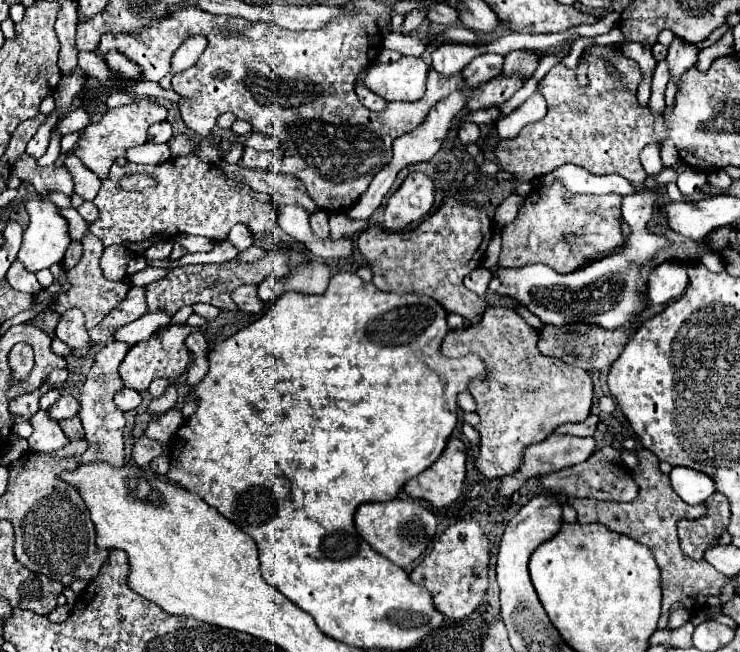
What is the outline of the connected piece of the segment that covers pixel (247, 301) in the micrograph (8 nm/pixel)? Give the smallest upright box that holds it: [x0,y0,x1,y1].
[232,285,264,313]

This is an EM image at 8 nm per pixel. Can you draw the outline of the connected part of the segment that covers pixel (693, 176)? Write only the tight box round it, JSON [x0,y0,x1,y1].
[676,167,706,195]

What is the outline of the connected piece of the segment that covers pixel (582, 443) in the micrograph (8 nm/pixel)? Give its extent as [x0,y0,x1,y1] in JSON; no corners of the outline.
[498,435,596,505]

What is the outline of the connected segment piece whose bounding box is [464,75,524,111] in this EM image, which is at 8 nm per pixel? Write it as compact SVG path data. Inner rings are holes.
M494 77L492 81L488 81L486 85L478 87L478 89L464 89L468 93L468 103L466 109L486 109L488 105L502 105L504 101L508 101L520 87L524 85L524 81L516 81L516 77Z

